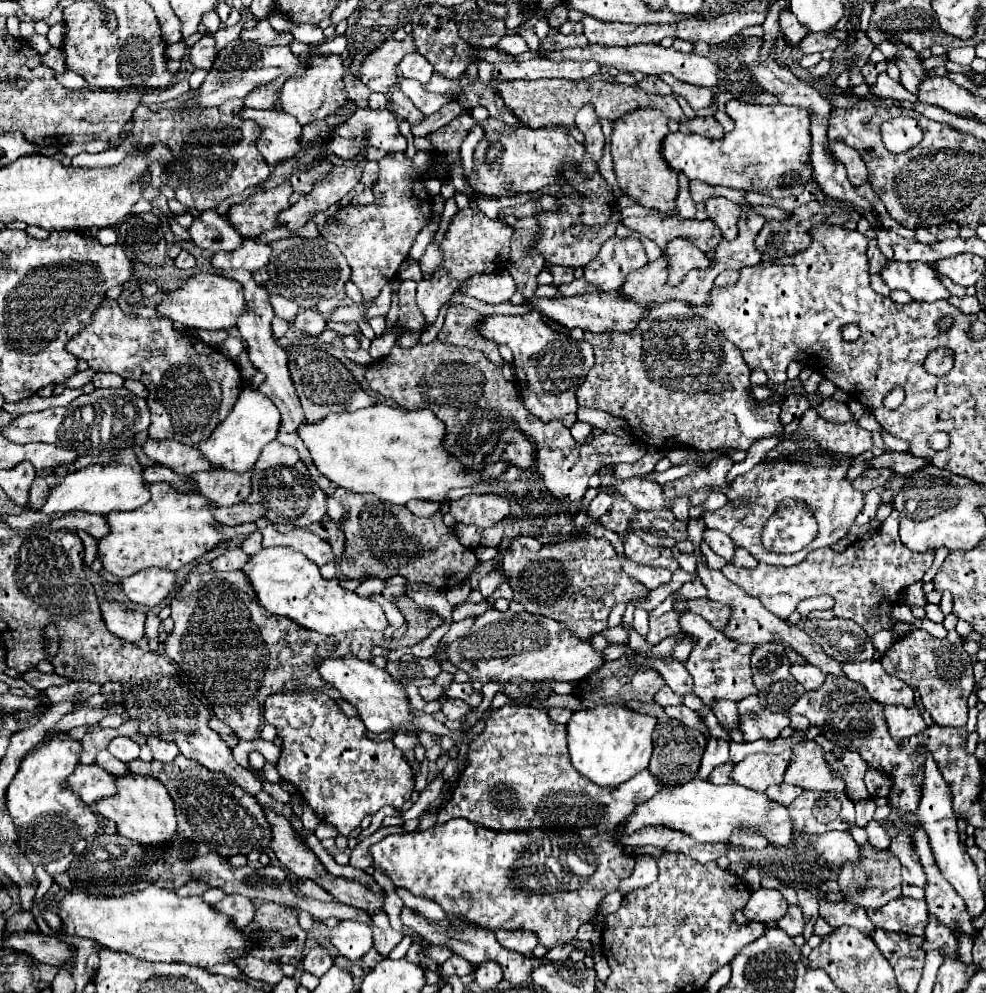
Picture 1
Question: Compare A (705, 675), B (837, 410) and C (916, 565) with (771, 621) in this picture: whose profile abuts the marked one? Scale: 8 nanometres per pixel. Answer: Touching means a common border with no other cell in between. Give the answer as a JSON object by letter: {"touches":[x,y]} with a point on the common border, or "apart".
{"A":{"touches":[736,641]},"B":"apart","C":{"touches":[753,596]}}

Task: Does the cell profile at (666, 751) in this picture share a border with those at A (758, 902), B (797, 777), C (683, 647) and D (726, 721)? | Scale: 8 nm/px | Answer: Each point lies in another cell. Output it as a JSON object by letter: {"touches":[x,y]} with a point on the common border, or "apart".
{"A":"apart","B":"apart","C":"apart","D":"apart"}

